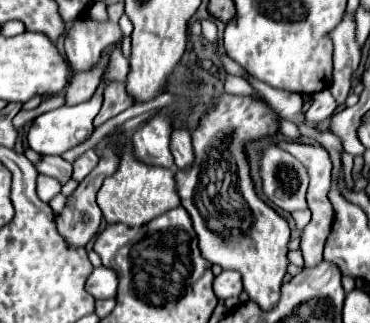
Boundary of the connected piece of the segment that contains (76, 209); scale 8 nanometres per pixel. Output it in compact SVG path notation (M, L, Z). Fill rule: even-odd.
M115 129L115 131L111 133L111 141L109 141L109 145L107 145L107 149L105 149L105 153L103 153L99 165L79 183L77 191L67 199L65 209L63 209L63 211L59 213L59 217L57 217L57 229L59 229L59 233L65 237L65 241L67 241L69 245L85 247L87 241L89 241L89 239L97 233L97 229L99 229L99 223L101 223L101 209L99 209L95 197L97 197L97 191L99 191L101 185L103 185L103 179L109 177L109 175L113 175L113 173L117 171L117 167L119 167L119 149L121 149L121 145L123 145L121 137L123 137L123 131L119 131L119 129Z

